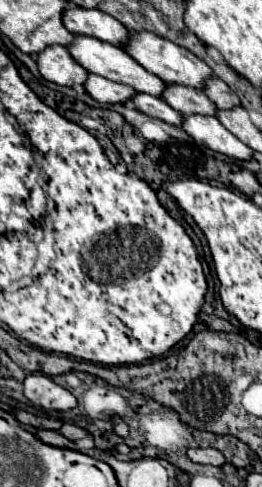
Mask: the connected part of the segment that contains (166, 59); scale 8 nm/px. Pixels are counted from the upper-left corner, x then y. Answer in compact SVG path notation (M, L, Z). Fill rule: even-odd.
M134 32L128 40L128 44L124 46L124 50L140 64L144 66L148 72L156 74L158 78L162 78L164 82L168 84L186 84L188 88L198 88L198 90L204 90L206 82L210 78L214 78L214 72L212 68L202 60L198 58L196 54L192 54L190 50L166 40L166 38L160 38L156 34L150 34L150 32Z

